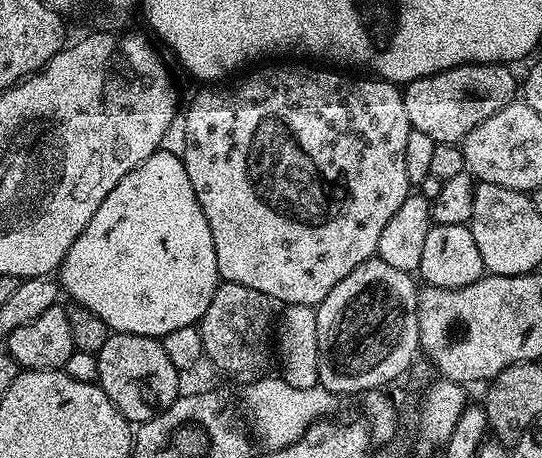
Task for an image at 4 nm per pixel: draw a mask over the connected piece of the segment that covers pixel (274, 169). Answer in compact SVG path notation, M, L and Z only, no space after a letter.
M285 61L282 67L265 67L262 71L250 70L246 79L238 81L234 87L225 87L229 85L209 85L194 97L189 103L189 108L184 108L183 119L185 115L185 151L183 150L183 158L185 168L187 169L187 177L191 177L191 189L195 189L195 197L199 201L199 205L203 209L203 217L207 217L207 225L211 229L211 237L215 245L215 261L217 262L218 276L226 283L234 283L235 285L247 285L247 289L259 289L259 293L263 293L270 301L283 303L282 305L293 304L295 306L309 306L316 308L318 303L322 303L327 297L327 293L331 293L331 289L335 289L335 285L339 285L339 281L343 281L343 277L347 277L347 273L351 273L351 269L355 269L359 265L363 265L363 261L374 258L379 245L379 237L383 233L383 225L387 225L387 221L391 221L391 216L395 214L395 209L399 209L399 205L403 205L403 201L411 193L411 184L407 177L407 137L411 134L409 126L409 118L407 117L407 109L405 108L405 97L400 86L387 83L383 79L376 77L365 77L369 79L352 79L352 74L342 73L337 69L322 69L317 65L309 65L313 67L304 67L301 63L293 63L297 61Z

